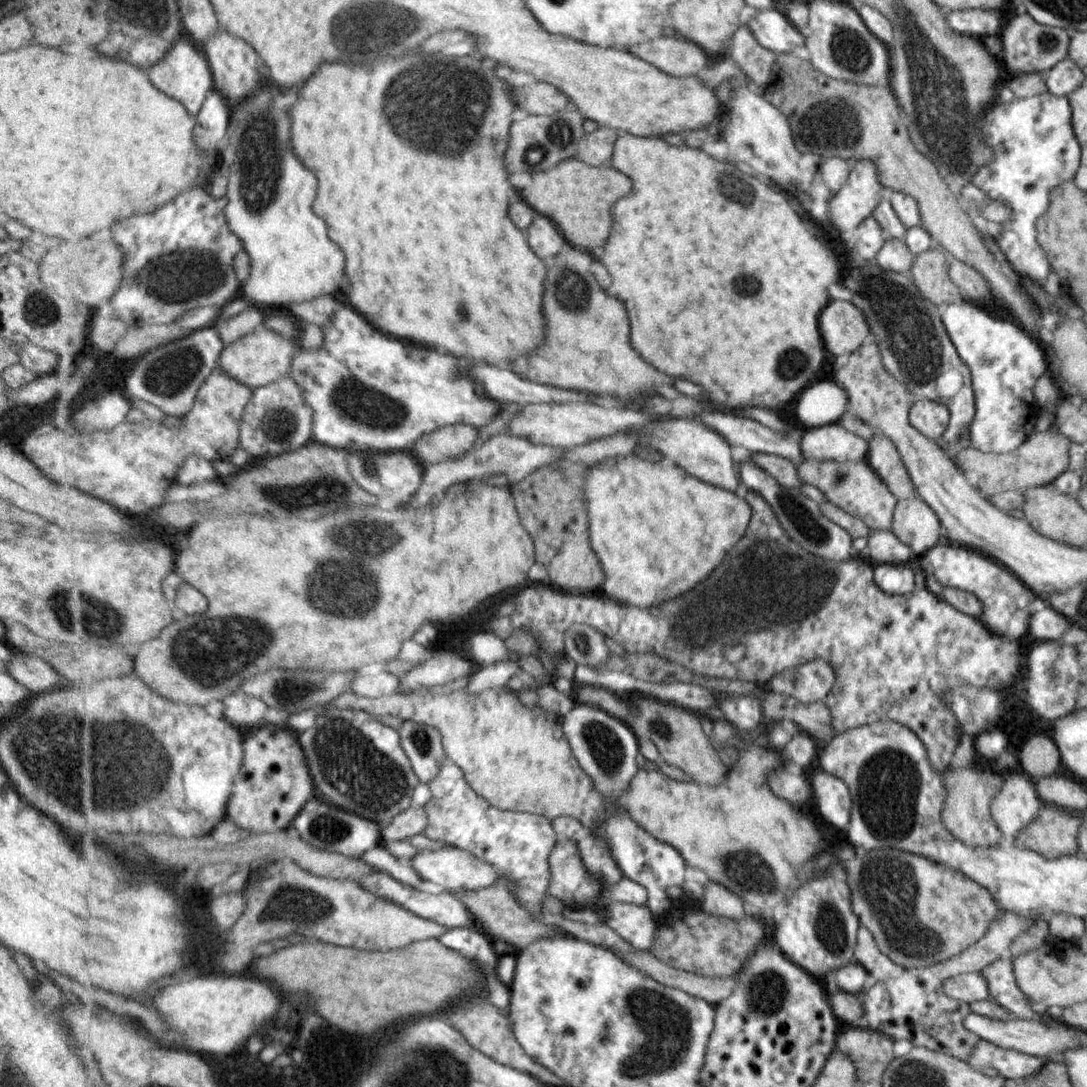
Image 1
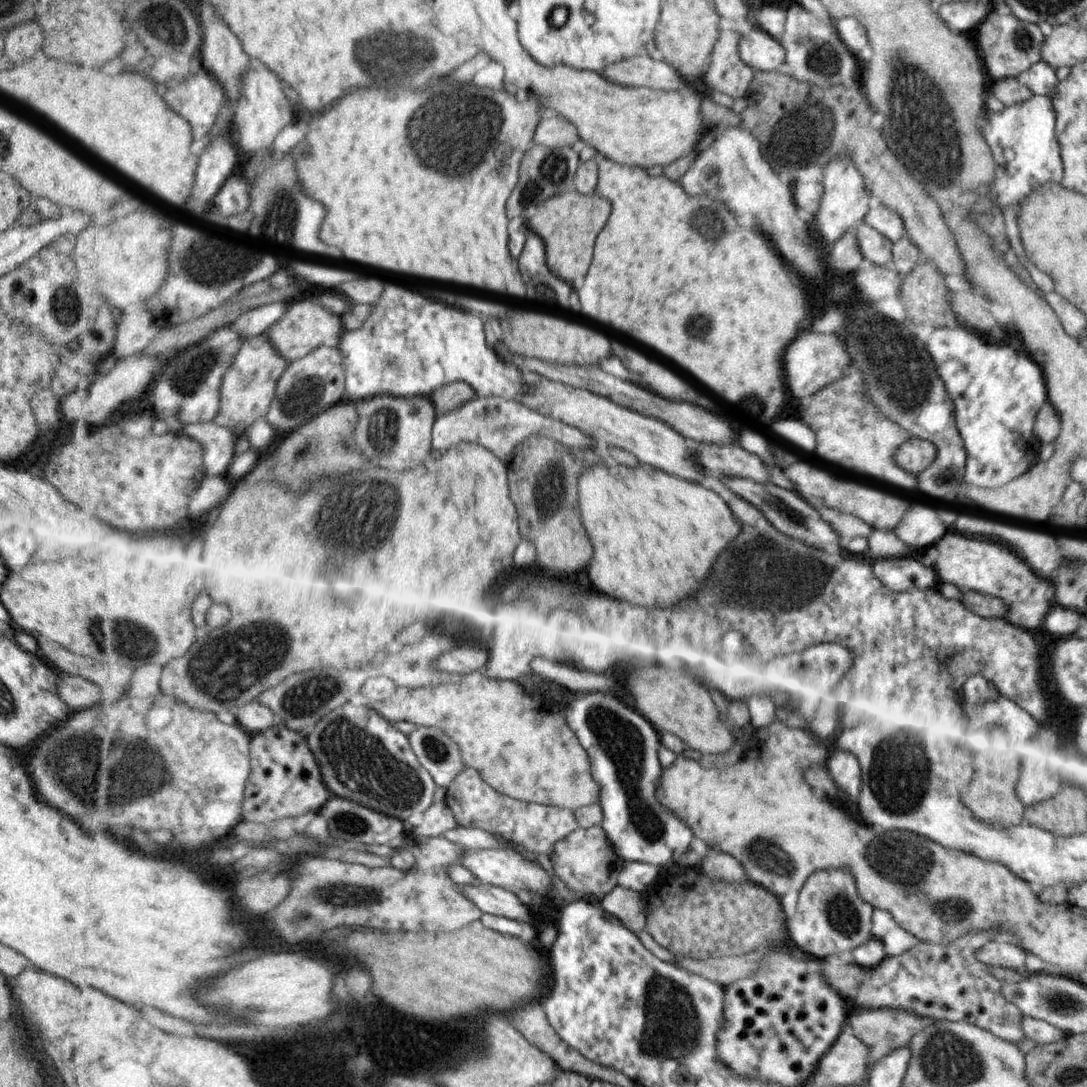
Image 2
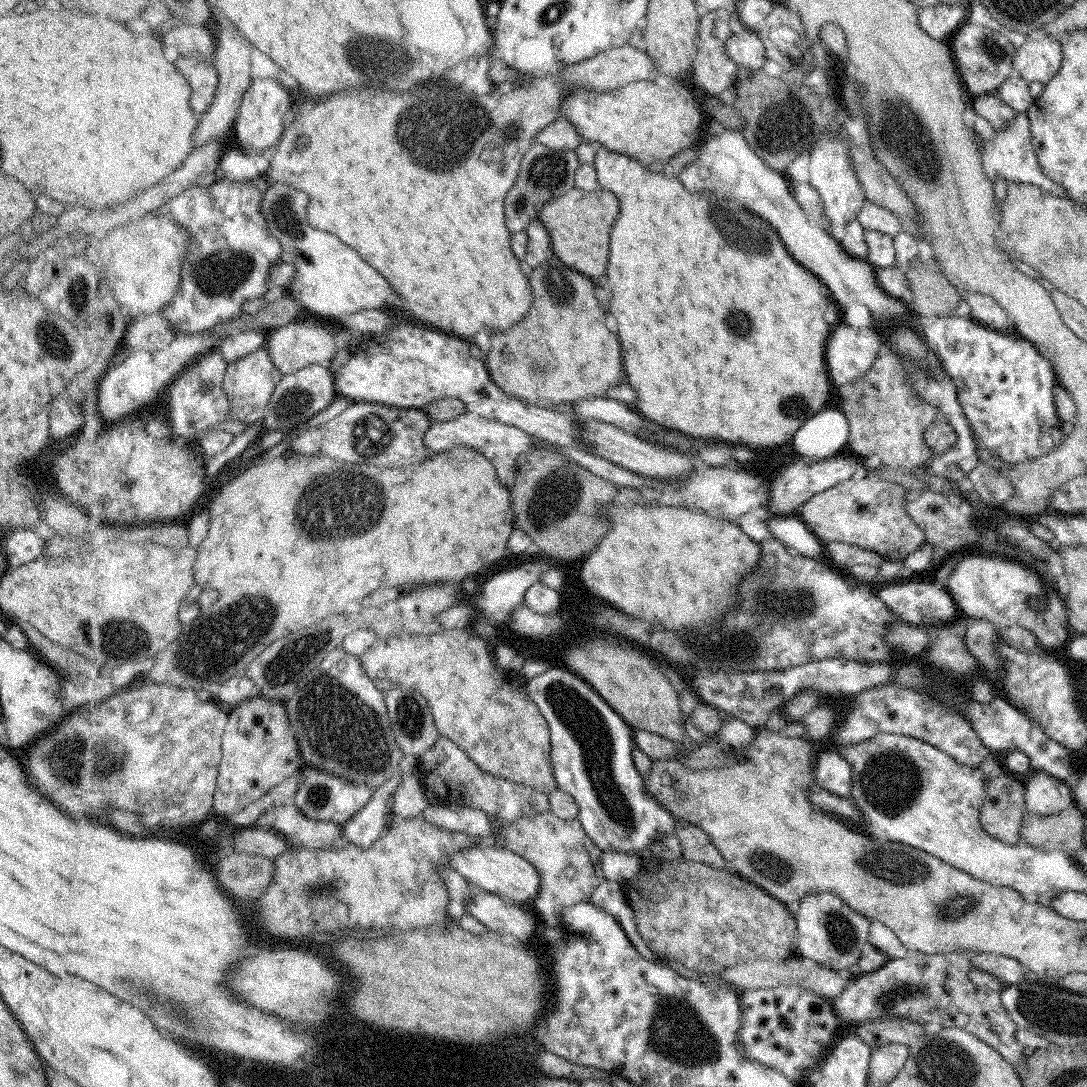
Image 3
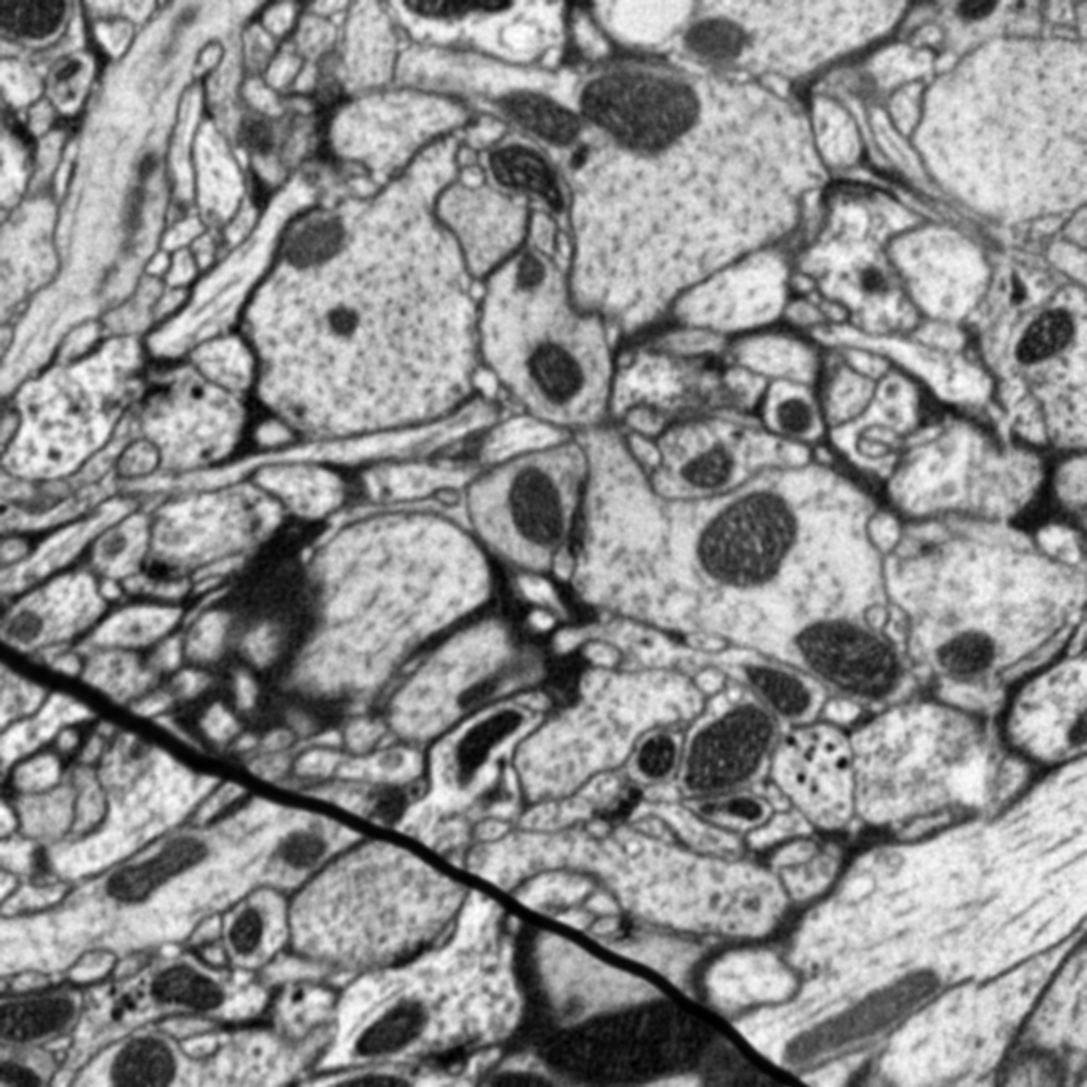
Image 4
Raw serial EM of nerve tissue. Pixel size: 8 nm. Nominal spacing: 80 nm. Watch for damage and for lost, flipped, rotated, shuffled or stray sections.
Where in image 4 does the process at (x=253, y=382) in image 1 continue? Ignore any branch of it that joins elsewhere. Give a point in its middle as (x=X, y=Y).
(x=775, y=354)

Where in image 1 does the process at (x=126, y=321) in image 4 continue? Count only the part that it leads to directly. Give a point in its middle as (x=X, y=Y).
(x=929, y=271)

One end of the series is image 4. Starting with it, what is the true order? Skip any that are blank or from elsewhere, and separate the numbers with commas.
4, 3, 2, 1

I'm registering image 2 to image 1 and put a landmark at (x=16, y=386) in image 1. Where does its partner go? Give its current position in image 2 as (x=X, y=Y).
(x=32, y=406)

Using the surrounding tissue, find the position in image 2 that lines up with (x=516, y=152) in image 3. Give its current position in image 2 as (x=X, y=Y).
(x=525, y=149)

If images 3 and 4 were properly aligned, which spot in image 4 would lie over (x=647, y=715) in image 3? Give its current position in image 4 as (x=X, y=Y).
(x=413, y=733)

